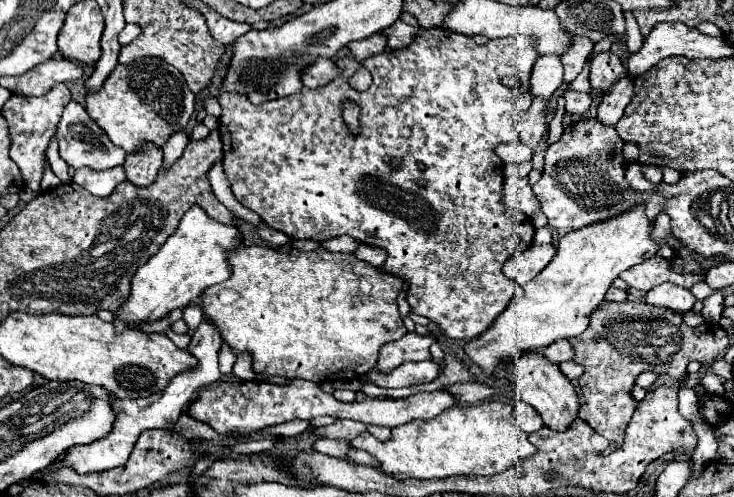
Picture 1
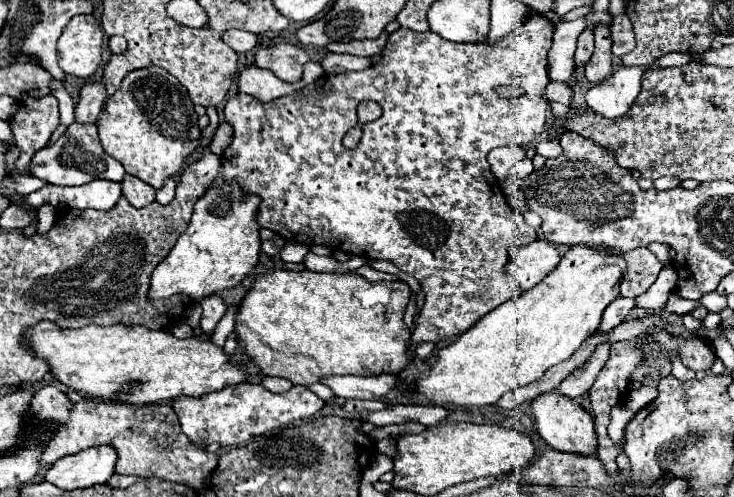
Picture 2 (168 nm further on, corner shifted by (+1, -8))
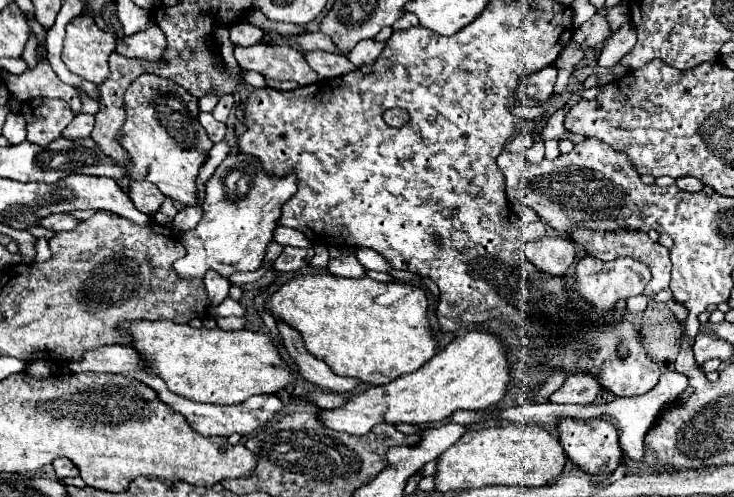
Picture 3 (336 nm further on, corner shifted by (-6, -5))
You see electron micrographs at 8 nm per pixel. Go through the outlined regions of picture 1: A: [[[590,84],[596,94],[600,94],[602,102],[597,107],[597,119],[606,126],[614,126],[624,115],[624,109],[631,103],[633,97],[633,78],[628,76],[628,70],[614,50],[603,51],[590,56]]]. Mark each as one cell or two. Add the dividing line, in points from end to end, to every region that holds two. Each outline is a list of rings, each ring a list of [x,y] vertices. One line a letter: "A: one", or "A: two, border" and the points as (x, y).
A: two, border (626, 75), (618, 79), (601, 96)

